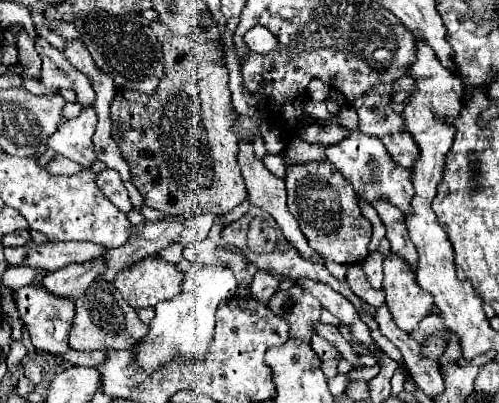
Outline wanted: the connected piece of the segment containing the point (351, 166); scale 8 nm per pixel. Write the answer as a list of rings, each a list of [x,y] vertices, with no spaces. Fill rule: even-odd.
[[[353,131],[343,143],[327,147],[327,159],[343,173],[343,177],[353,185],[353,189],[371,203],[373,199],[387,197],[395,207],[403,213],[411,211],[411,171],[405,167],[395,167],[391,159],[387,159],[387,151],[383,151],[383,143],[371,135],[363,135],[361,131]]]

